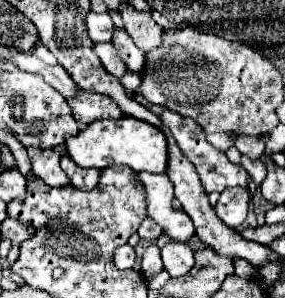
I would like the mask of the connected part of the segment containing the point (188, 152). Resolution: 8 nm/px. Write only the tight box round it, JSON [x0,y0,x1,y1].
[160,110,248,194]

